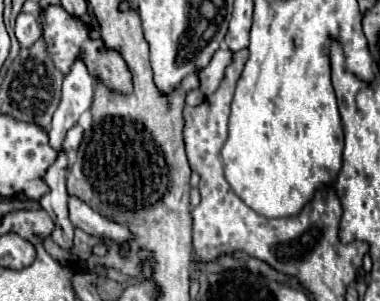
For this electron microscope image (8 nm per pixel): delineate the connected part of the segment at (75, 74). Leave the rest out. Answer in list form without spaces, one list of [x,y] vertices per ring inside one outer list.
[[[78,56],[78,60],[72,64],[70,72],[64,76],[64,86],[62,86],[62,102],[58,110],[54,112],[52,118],[52,128],[50,128],[50,146],[56,150],[62,146],[62,140],[72,128],[80,114],[90,108],[92,104],[92,94],[94,94],[94,78],[88,72],[84,60]]]

